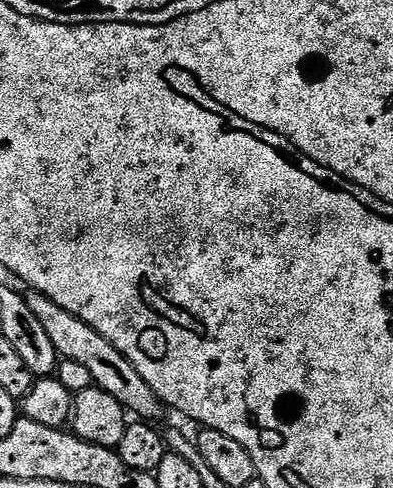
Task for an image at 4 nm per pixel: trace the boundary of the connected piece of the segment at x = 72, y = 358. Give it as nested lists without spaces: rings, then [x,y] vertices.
[[[26,292],[25,302],[46,329],[51,343],[55,343],[58,358],[87,367],[87,371],[91,371],[94,386],[107,391],[107,395],[112,395],[114,399],[119,399],[126,414],[146,423],[160,422],[160,417],[167,413],[167,407],[159,399],[159,395],[155,395],[155,391],[151,391],[151,387],[147,387],[147,383],[139,375],[139,371],[135,371],[135,367],[131,367],[128,359],[119,351],[115,351],[115,347],[111,343],[107,343],[107,339],[103,339],[103,335],[99,335],[99,331],[87,327],[83,323],[83,319],[63,311],[63,307],[59,307],[59,303],[51,303],[51,299],[47,299],[47,295],[42,293]]]

